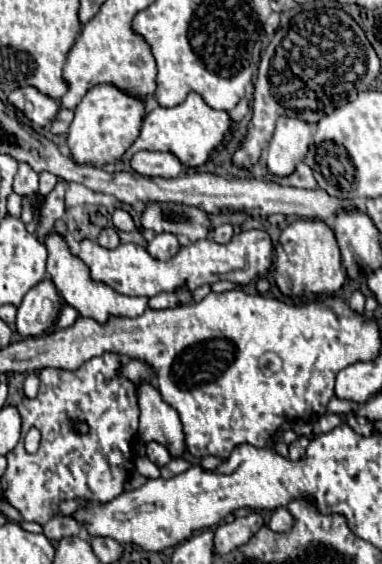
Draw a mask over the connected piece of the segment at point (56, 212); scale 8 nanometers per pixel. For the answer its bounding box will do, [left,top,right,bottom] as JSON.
[38,180,68,238]

